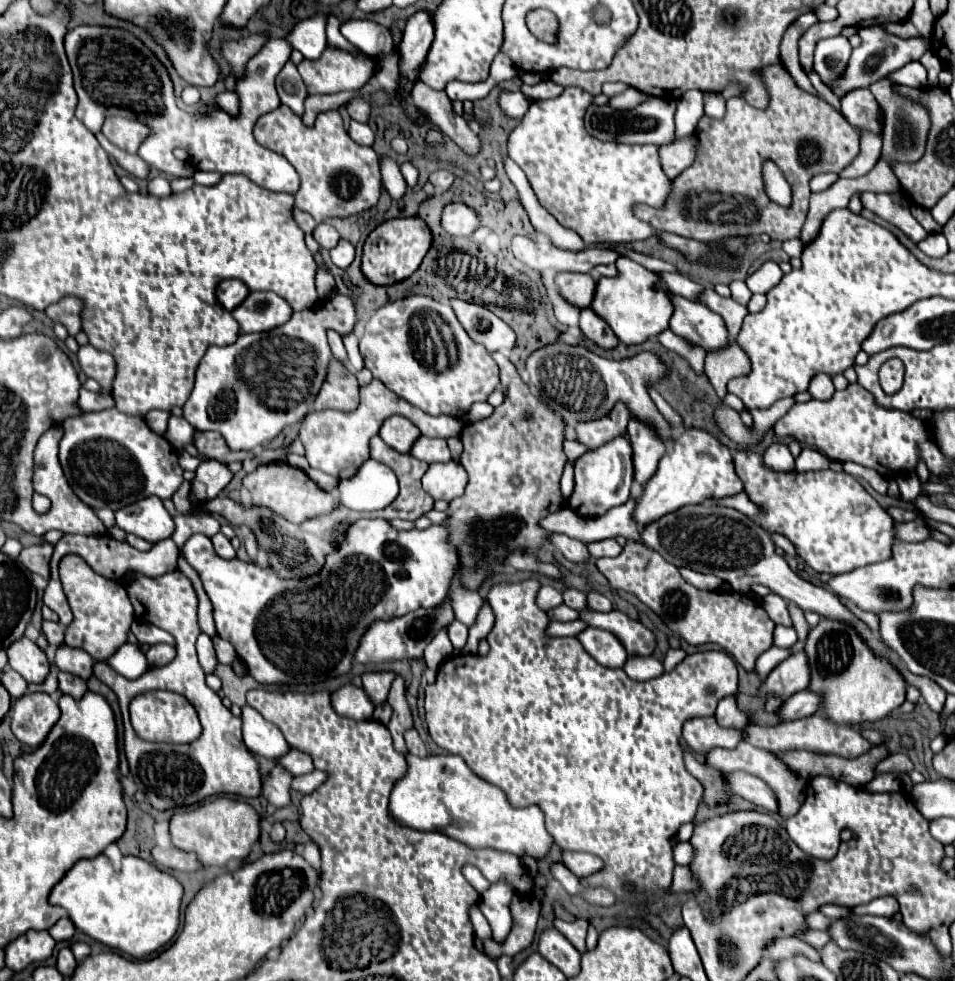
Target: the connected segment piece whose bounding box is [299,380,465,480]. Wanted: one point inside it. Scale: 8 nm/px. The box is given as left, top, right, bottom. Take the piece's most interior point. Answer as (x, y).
(336, 442)

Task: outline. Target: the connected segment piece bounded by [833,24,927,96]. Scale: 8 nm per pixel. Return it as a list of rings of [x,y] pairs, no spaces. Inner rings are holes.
[[[881,24],[859,28],[859,36],[861,36],[861,44],[853,50],[847,72],[833,86],[833,92],[837,96],[843,96],[845,92],[849,92],[853,88],[869,88],[873,82],[885,78],[887,74],[903,68],[905,64],[909,64],[913,60],[919,60],[927,52],[927,46],[925,46],[925,42],[921,38],[905,40],[905,38],[893,36],[893,34],[885,32],[885,28]]]

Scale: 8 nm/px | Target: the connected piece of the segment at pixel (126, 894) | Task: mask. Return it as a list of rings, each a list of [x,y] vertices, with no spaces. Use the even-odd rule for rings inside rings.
[[[99,854],[91,860],[79,860],[51,890],[49,902],[65,908],[75,928],[93,940],[141,958],[169,942],[177,932],[181,896],[181,884],[151,862],[123,856],[121,868],[115,870],[111,860]]]

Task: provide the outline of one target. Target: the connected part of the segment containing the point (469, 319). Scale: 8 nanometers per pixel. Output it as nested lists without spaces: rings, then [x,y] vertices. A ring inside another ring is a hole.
[[[453,298],[451,306],[471,340],[483,344],[487,352],[503,352],[515,346],[517,334],[491,310],[459,298]]]

